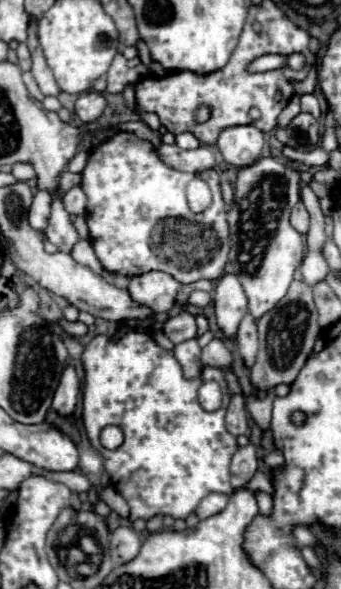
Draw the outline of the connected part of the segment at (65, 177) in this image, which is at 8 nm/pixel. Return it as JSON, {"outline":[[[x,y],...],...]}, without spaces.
{"outline":[[[65,171],[61,175],[61,183],[59,183],[59,189],[61,193],[67,193],[71,187],[79,185],[81,183],[81,173],[71,173],[71,171]]]}

